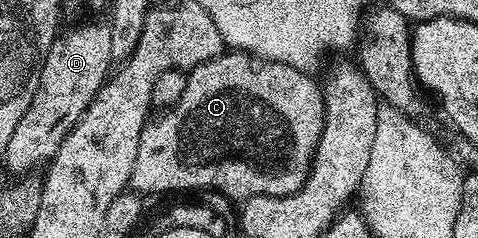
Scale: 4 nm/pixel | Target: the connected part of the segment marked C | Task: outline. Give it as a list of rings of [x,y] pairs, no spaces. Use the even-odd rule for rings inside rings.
[[[229,49],[214,60],[192,67],[187,76],[188,83],[176,105],[167,107],[161,118],[153,117],[144,123],[130,183],[135,193],[147,196],[209,186],[221,190],[228,198],[247,200],[253,194],[286,196],[306,184],[324,127],[324,92],[309,71]]]

